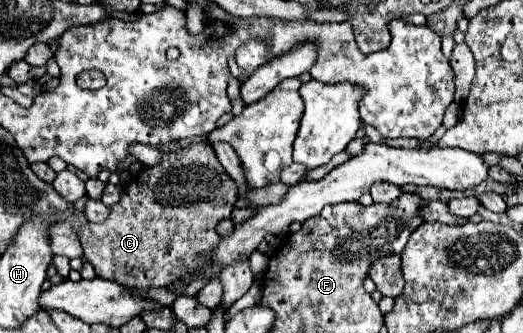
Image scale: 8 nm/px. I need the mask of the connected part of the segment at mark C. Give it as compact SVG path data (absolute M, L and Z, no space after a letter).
M207 141L193 143L173 153L165 153L159 165L143 167L133 175L117 209L111 207L109 219L105 223L85 223L79 231L79 241L87 261L95 267L99 277L117 281L125 287L167 287L189 271L199 269L207 261L207 255L215 251L215 243L219 243L217 225L231 217L237 199L237 185L217 161L213 147Z

